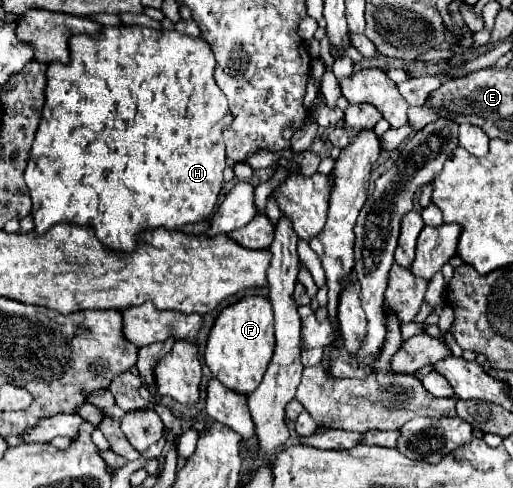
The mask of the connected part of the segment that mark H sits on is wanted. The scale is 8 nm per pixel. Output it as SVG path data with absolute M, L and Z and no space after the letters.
M105 27L103 33L99 37L89 37L89 35L75 35L69 39L69 51L71 51L71 61L67 65L63 63L49 63L49 69L47 69L47 87L45 87L45 107L43 107L43 117L41 117L41 125L37 129L37 135L35 135L35 143L33 143L33 149L31 149L31 159L27 163L27 169L25 169L25 183L29 187L29 195L31 195L31 201L33 201L33 209L31 209L31 217L33 217L33 223L35 223L35 233L45 233L53 223L71 223L71 225L83 225L83 227L91 227L95 233L97 233L97 239L107 245L111 251L117 251L117 253L131 253L139 247L141 243L141 237L143 233L147 231L155 231L159 227L167 227L167 229L179 229L183 225L193 225L193 223L201 223L205 219L211 217L211 213L215 211L215 205L217 205L217 199L219 199L219 193L221 193L221 187L223 187L223 169L225 169L225 143L221 139L221 129L231 123L231 115L229 115L229 109L227 109L227 99L225 95L219 91L219 85L215 81L215 57L213 57L213 51L209 47L207 41L203 39L193 39L189 35L183 35L179 31L155 31L155 29L147 29L147 27L121 27L121 29L115 29L115 27Z

